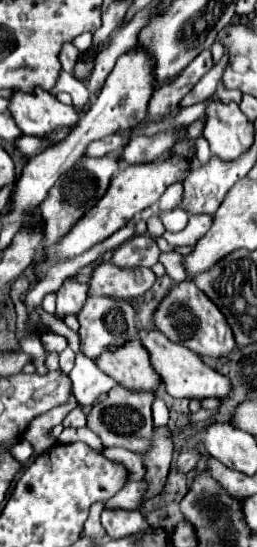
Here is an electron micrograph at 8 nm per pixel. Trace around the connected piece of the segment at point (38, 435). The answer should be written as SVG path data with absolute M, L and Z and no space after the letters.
M71 398L67 404L53 408L47 414L37 416L29 428L23 432L23 438L33 444L33 450L47 450L49 446L53 446L53 442L57 442L57 438L51 434L51 430L57 426L57 422L61 422L69 410L73 410L77 406L77 400Z

